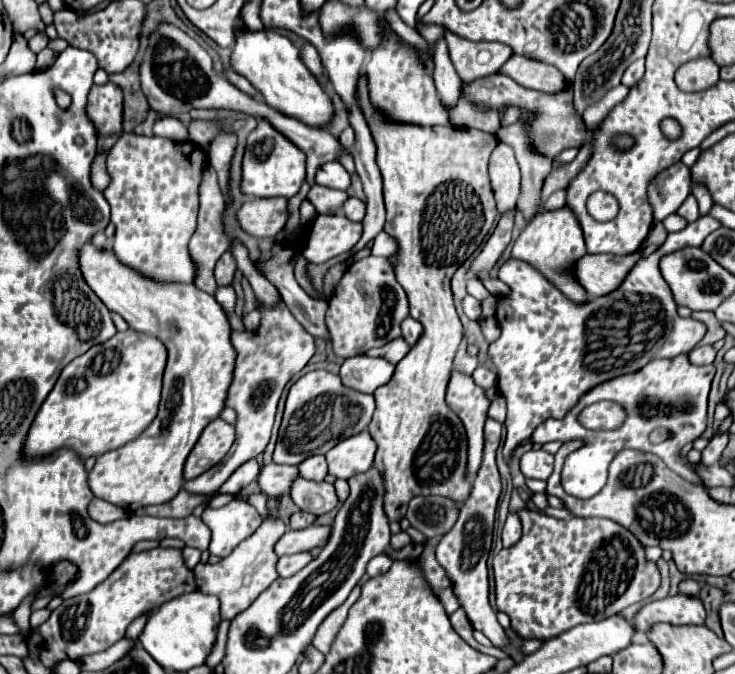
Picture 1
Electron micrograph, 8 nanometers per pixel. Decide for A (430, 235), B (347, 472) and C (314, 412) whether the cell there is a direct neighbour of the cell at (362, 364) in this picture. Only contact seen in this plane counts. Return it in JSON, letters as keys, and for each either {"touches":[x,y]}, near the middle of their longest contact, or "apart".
{"A":{"touches":[388,381]},"B":"apart","C":{"touches":[353,388]}}

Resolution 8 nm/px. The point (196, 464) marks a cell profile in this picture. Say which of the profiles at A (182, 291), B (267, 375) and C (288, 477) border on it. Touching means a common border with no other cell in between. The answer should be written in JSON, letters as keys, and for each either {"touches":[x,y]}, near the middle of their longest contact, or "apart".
{"A":{"touches":[194,445]},"B":{"touches":[220,461]},"C":"apart"}

